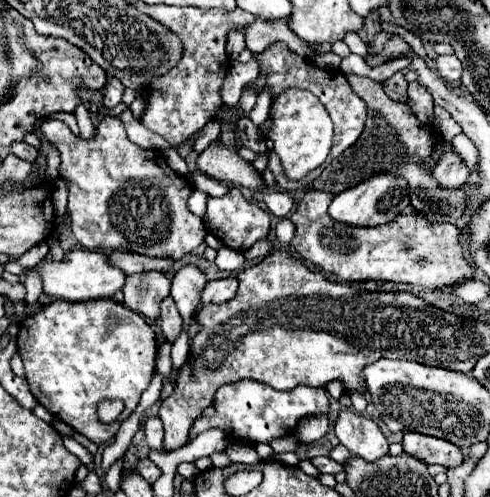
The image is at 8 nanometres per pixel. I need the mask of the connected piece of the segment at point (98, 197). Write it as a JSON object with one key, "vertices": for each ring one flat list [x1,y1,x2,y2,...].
{"vertices":[[105,115,95,137,87,141,73,137,71,129,57,119,45,121,41,131,60,152,59,173,69,183,71,231,83,247,181,259,203,243,205,225,187,209,191,183,171,171,163,153,157,151,155,163,153,149,131,143,119,117]]}

